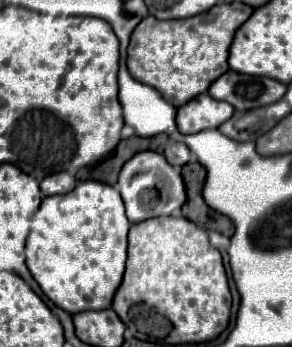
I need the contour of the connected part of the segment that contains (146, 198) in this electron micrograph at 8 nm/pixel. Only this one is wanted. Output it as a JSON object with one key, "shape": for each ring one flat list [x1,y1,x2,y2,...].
{"shape":[[141,151,133,155,121,167,117,187,123,197,127,217,131,223,139,223,151,217,171,215,175,209,179,209,185,203,185,185,183,185,181,173,173,169,161,153,153,153,153,151]]}

